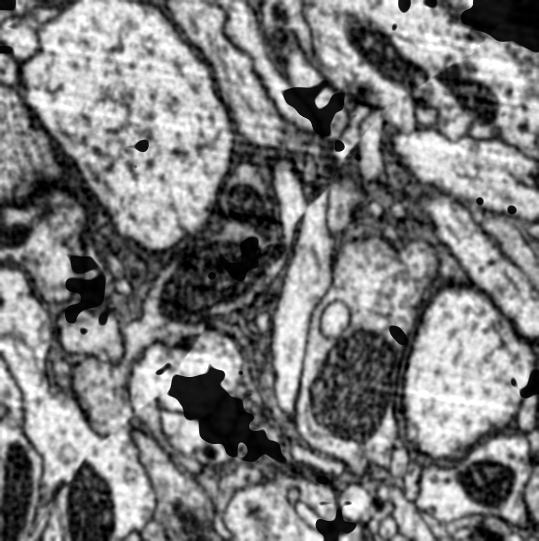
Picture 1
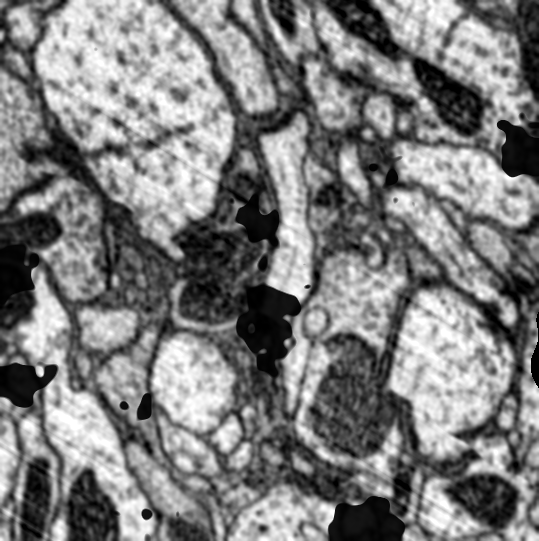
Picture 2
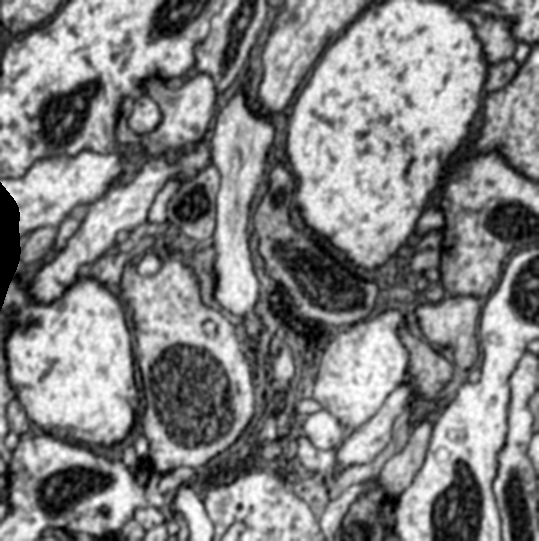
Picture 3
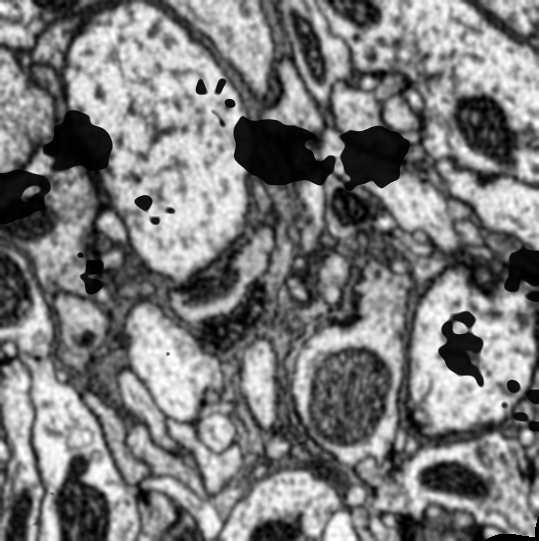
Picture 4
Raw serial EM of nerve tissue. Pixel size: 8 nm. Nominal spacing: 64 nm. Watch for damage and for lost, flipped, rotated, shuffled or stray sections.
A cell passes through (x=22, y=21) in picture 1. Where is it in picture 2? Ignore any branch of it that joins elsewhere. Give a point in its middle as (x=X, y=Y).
(x=23, y=21)

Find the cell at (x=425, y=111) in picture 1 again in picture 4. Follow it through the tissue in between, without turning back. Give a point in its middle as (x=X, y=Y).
(x=357, y=114)

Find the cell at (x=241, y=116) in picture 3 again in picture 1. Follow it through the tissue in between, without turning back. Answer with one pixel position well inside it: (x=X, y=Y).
(x=308, y=278)

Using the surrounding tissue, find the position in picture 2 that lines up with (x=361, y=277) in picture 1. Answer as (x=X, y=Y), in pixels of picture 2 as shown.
(x=339, y=280)

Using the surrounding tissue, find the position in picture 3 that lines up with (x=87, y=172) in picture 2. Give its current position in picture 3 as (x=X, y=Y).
(x=439, y=179)

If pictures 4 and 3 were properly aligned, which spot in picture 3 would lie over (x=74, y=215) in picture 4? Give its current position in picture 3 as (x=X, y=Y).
(x=464, y=215)

